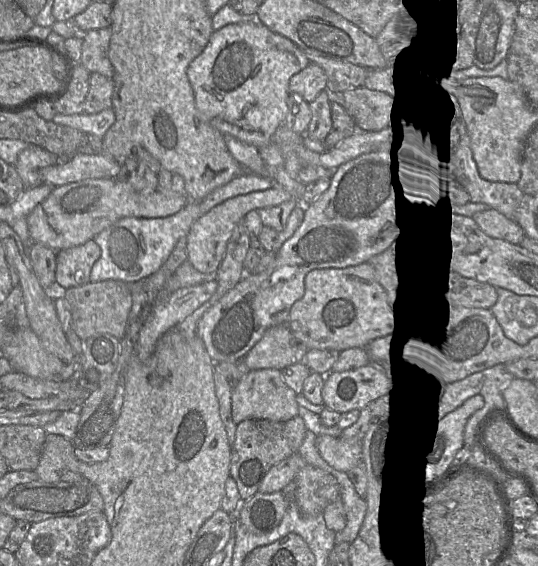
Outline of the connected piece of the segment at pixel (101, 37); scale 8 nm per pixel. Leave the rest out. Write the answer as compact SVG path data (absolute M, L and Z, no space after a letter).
M111 29L89 30L82 35L83 44L80 64L89 73L99 73L113 79L114 67L108 58L111 39Z

